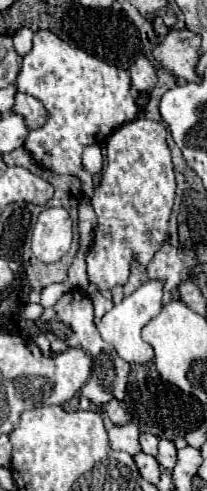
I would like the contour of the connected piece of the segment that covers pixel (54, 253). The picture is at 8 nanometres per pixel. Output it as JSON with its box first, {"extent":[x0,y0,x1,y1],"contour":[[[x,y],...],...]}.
{"extent":[32,208,70,263],"contour":[[[48,208],[38,217],[32,251],[44,263],[60,261],[70,249],[70,215],[63,208]]]}

